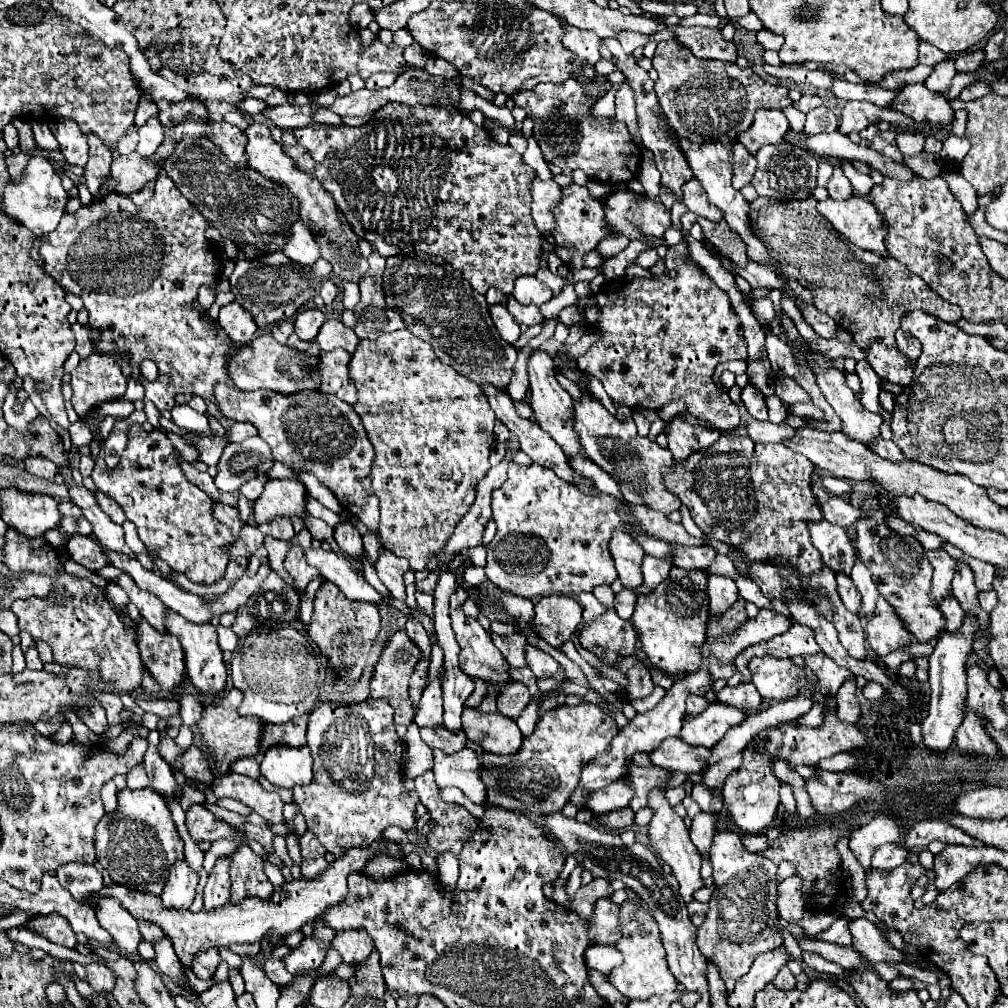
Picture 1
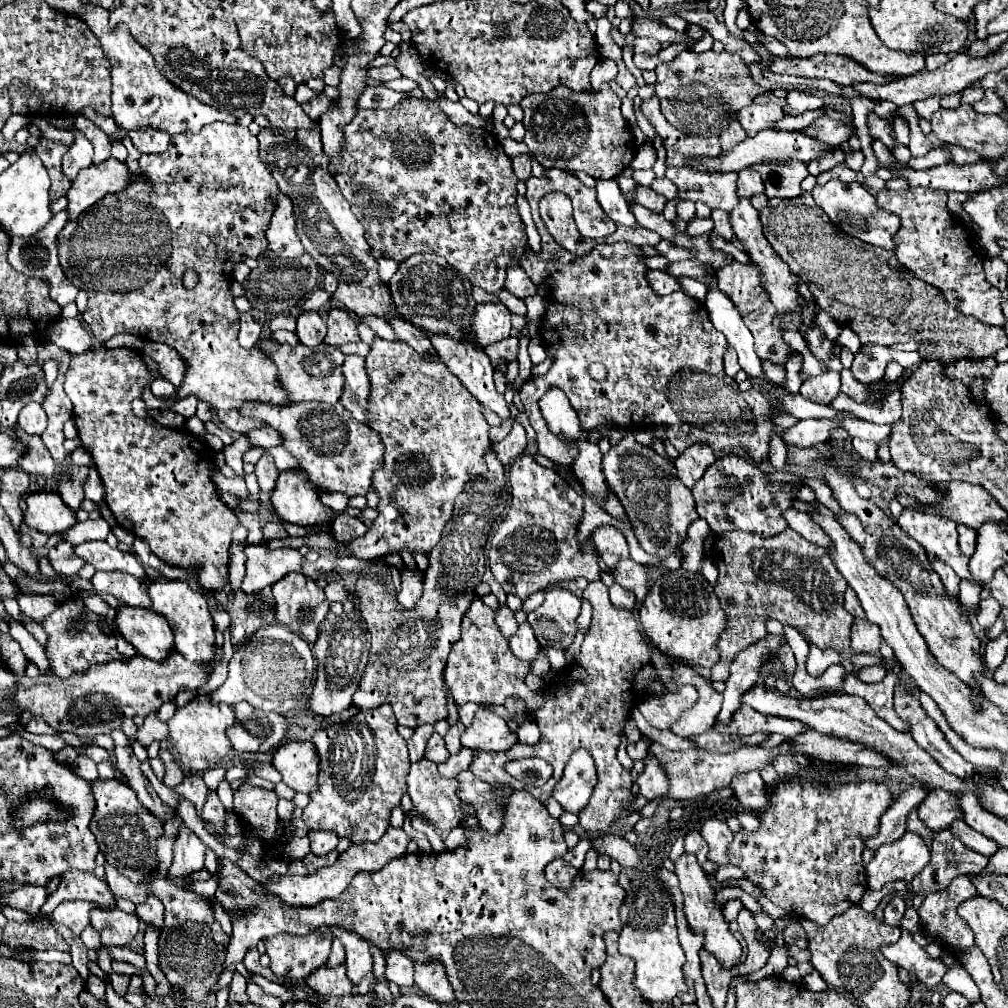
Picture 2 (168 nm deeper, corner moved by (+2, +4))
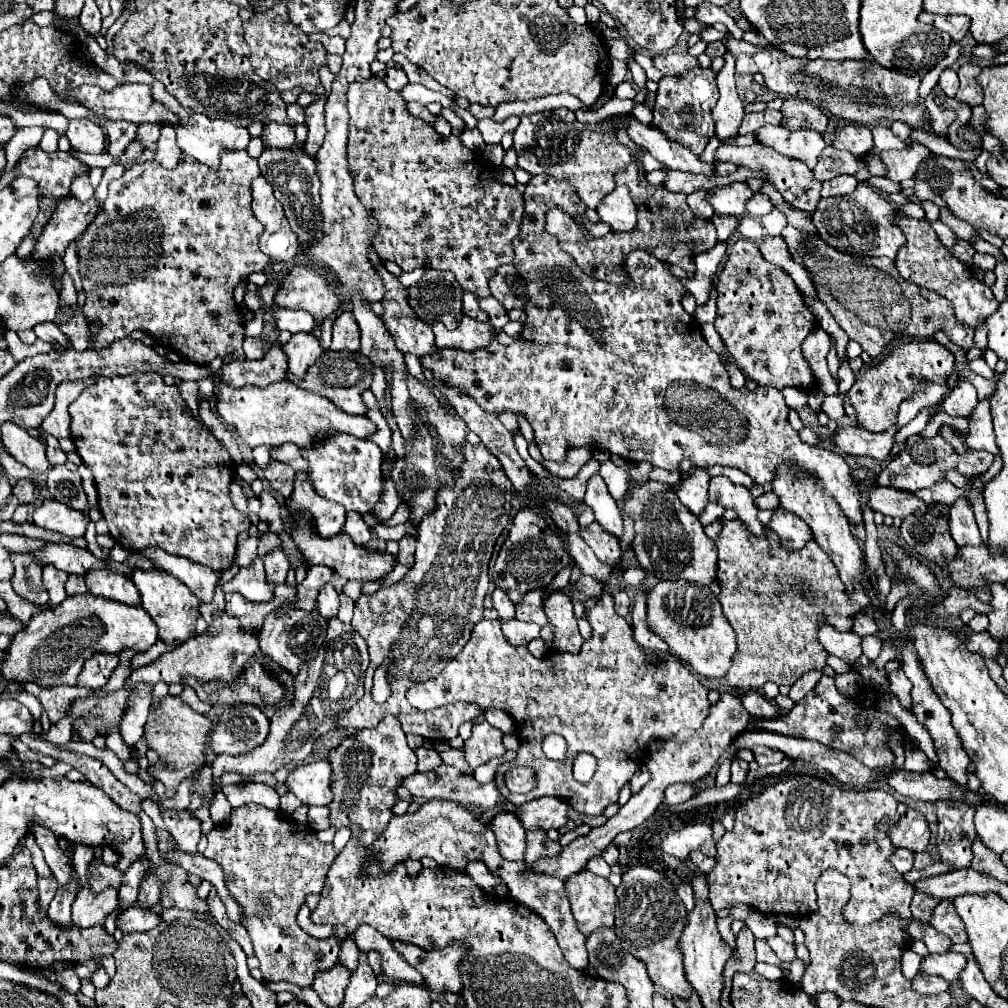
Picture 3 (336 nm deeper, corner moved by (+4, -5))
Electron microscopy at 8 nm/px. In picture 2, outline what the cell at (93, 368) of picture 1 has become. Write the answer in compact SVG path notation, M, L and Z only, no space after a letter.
M104 345L100 347L92 347L88 349L86 353L80 353L80 355L72 355L72 361L70 361L70 367L68 367L68 373L66 373L66 381L64 381L64 389L66 389L66 395L70 397L72 405L74 405L74 423L78 427L78 437L82 439L82 445L88 449L88 453L94 457L94 463L96 463L96 471L98 475L102 477L102 483L104 483L104 489L106 489L106 505L110 507L110 511L114 513L116 521L120 527L124 527L126 531L142 537L148 545L150 545L150 551L162 559L164 563L168 565L174 565L174 567L184 567L184 569L196 569L198 571L198 579L200 579L200 585L206 589L206 591L220 591L226 587L228 583L228 549L230 549L230 543L232 543L232 531L236 529L238 521L234 517L234 511L228 509L220 499L218 499L218 493L216 493L216 487L214 483L210 481L210 457L208 457L208 451L204 447L204 443L198 443L194 439L192 433L182 433L182 431L174 431L174 429L164 429L164 427L154 427L154 425L148 425L144 419L140 417L134 417L132 415L132 407L130 407L130 401L134 397L140 397L140 391L142 387L152 379L152 377L158 377L156 371L148 371L140 359L140 355L134 351L134 349L128 349L128 347L118 347L118 349L106 349Z

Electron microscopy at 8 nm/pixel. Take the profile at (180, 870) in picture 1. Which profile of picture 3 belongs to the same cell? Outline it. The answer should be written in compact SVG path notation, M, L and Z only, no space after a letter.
M164 810L162 812L164 824L172 838L176 840L182 852L194 854L198 852L200 842L200 820L192 814L192 810Z

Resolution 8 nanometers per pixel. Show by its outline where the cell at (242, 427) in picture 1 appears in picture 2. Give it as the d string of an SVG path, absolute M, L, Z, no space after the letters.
M262 425L262 427L254 429L252 433L248 433L246 437L250 439L250 443L252 443L252 445L266 447L266 449L276 447L276 445L280 445L280 443L282 443L280 435L278 435L278 433L276 433L276 431L274 431L270 425Z

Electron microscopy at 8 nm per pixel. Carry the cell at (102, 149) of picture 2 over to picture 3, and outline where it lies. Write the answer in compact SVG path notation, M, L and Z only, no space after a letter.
M86 118L80 120L70 120L66 138L72 144L72 150L78 152L88 152L88 154L102 154L106 150L106 138L104 130Z

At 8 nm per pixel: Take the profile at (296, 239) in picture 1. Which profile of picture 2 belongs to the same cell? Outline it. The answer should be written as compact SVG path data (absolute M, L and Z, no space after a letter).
M278 195L278 209L274 211L270 225L266 229L266 237L270 249L282 257L302 257L304 247L296 233L296 217L294 217L294 203L286 195Z

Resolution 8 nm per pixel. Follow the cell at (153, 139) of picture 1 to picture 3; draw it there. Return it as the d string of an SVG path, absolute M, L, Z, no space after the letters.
M164 126L162 134L158 138L158 152L156 152L156 162L160 162L164 168L174 168L178 162L182 162L184 152L176 144L176 134L172 126Z

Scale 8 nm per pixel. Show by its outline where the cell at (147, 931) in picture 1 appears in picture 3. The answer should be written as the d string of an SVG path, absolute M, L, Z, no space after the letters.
M94 858L90 862L92 870L96 872L96 876L90 876L88 884L92 890L104 890L104 886L114 886L118 888L120 886L120 878L122 878L122 872L116 868L116 866L106 866L102 862L102 858Z

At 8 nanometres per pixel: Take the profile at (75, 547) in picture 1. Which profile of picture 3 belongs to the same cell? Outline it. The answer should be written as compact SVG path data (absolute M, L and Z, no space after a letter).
M54 566L44 568L44 588L50 594L50 606L58 606L66 598L64 584L68 580L68 574L64 570L58 570Z

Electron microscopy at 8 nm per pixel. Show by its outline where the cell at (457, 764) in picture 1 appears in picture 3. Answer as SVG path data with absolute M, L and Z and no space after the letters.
M502 812L492 820L492 830L496 832L500 854L512 862L524 862L526 832L518 818L510 812Z

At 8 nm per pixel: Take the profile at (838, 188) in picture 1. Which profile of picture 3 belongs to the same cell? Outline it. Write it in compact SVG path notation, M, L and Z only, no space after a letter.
M836 176L828 182L824 182L822 188L822 198L832 198L832 196L842 196L842 194L850 194L854 192L854 188L858 186L858 180L854 176Z

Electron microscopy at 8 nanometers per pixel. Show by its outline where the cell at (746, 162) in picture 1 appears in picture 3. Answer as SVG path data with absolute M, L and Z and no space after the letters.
M756 192L748 202L746 202L746 212L752 216L752 218L760 218L764 214L770 214L770 210L774 210L770 198L762 192Z

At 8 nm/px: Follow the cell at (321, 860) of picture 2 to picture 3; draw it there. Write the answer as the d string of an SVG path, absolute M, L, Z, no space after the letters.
M252 802L240 808L232 808L230 822L225 828L224 826L214 827L207 834L207 841L204 856L222 866L228 892L242 910L242 926L248 930L248 936L254 946L254 954L260 960L260 970L264 980L274 980L274 982L286 980L300 988L308 988L312 986L318 972L334 968L334 964L338 962L340 942L336 938L314 938L296 924L296 914L304 898L308 894L320 894L324 886L326 874L336 858L334 846L318 842L318 838L314 836L314 830L308 825L299 824L274 810L268 810Z

